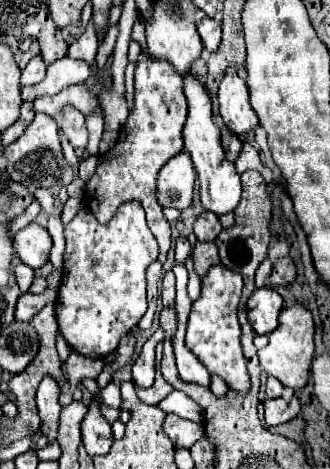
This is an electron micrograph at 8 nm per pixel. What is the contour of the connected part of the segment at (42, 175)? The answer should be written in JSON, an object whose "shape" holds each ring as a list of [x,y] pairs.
{"shape":[[[36,113],[34,121],[20,135],[20,139],[10,143],[4,149],[4,157],[8,161],[6,171],[8,171],[10,179],[26,185],[28,189],[38,189],[38,187],[54,189],[56,181],[58,181],[58,177],[62,175],[62,169],[64,169],[64,155],[62,155],[62,147],[60,147],[60,139],[58,139],[56,121],[46,113]]]}

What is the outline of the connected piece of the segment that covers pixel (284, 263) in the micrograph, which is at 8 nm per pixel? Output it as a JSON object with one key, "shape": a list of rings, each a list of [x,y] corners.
{"shape":[[[282,257],[274,261],[272,273],[270,273],[270,285],[272,287],[288,287],[296,279],[296,267],[290,257]]]}

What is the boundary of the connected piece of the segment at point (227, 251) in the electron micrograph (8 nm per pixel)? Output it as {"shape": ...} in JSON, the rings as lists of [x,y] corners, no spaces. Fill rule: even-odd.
{"shape":[[[246,171],[242,173],[242,199],[238,207],[234,209],[234,225],[228,229],[222,229],[220,235],[216,237],[216,245],[222,257],[222,265],[234,271],[240,271],[244,277],[244,293],[242,299],[246,301],[254,293],[254,273],[260,265],[260,261],[266,257],[266,249],[270,243],[270,197],[266,193],[268,183],[262,179],[258,171]]]}

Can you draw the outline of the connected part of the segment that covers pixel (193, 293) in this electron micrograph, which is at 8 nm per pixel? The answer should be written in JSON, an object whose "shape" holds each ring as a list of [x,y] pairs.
{"shape":[[[186,263],[186,269],[188,269],[188,273],[190,273],[190,281],[188,281],[188,295],[190,295],[190,299],[192,299],[192,301],[196,301],[196,299],[198,299],[198,295],[200,295],[200,277],[196,275],[196,271],[194,271],[192,263]]]}

